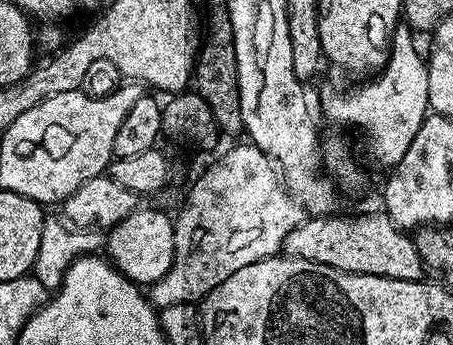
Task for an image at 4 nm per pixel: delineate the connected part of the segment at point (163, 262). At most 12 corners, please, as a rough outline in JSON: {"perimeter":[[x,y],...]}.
{"perimeter":[[134,209],[106,234],[105,253],[140,287],[175,261],[175,223]]}

